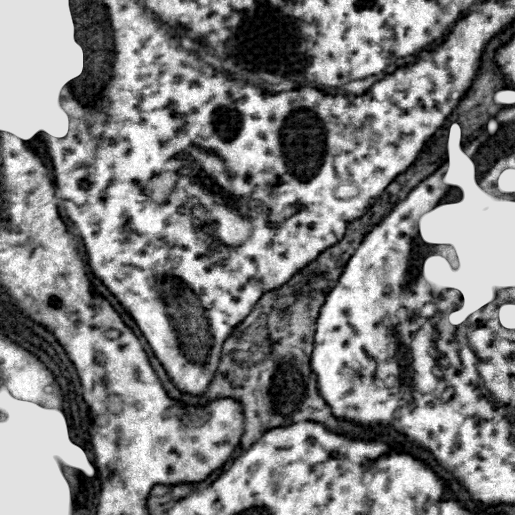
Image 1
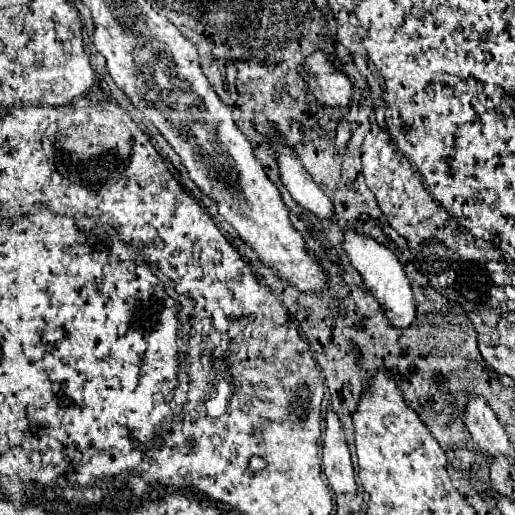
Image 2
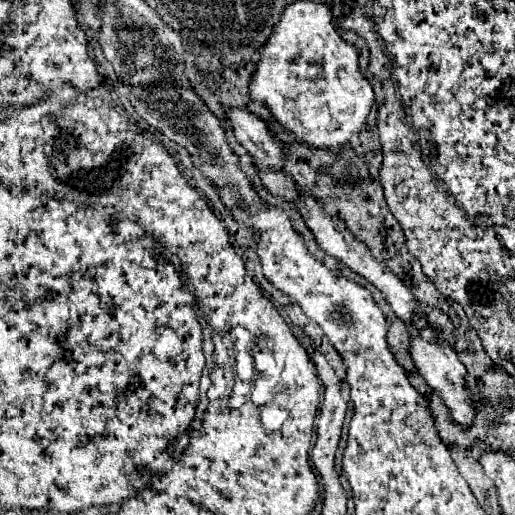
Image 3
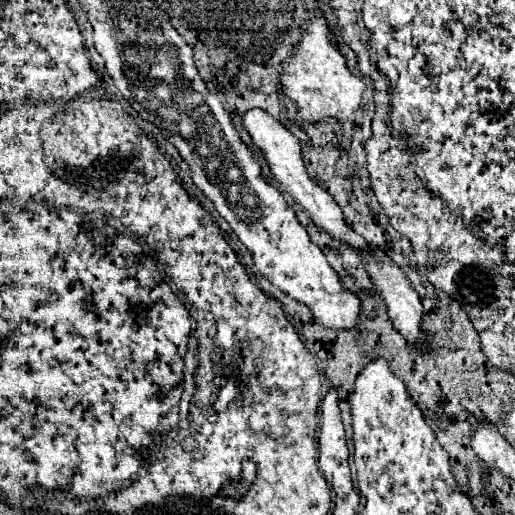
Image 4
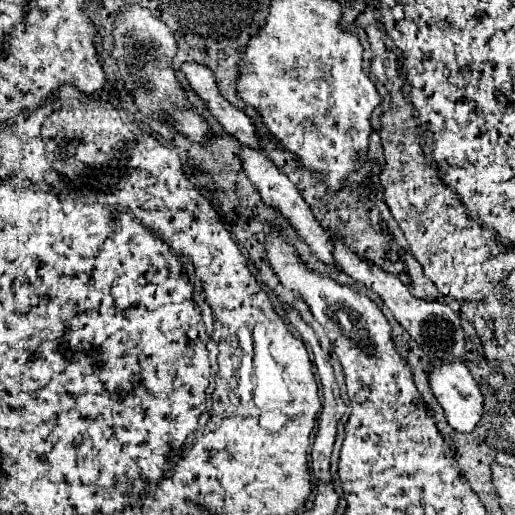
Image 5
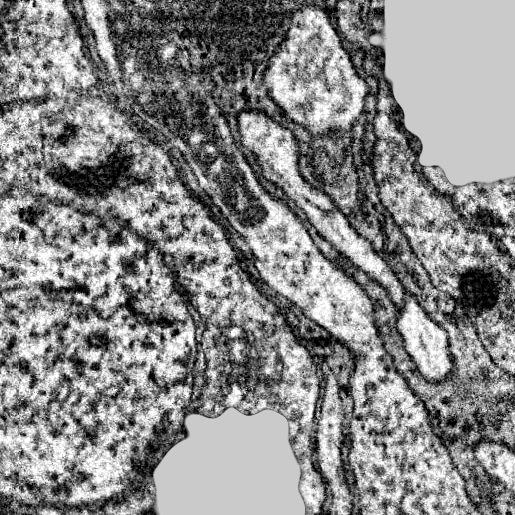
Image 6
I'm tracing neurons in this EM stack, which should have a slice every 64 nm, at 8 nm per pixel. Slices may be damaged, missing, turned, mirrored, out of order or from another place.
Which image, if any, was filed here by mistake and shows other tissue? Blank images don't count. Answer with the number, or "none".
1

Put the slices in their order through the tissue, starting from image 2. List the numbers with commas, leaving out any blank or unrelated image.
2, 4, 6, 3, 5

